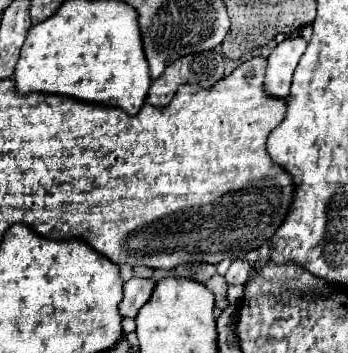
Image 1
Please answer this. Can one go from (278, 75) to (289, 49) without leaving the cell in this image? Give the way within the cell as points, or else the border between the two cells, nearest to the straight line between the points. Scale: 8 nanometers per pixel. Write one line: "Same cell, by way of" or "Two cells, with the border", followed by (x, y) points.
Same cell, by way of (276, 68)

